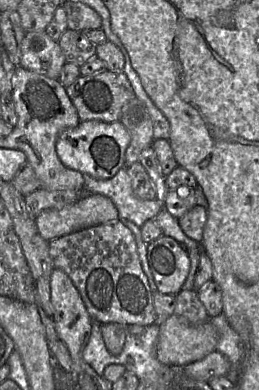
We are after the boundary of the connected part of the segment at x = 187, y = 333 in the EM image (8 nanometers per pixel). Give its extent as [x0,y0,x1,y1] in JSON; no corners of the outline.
[156,314,219,366]

